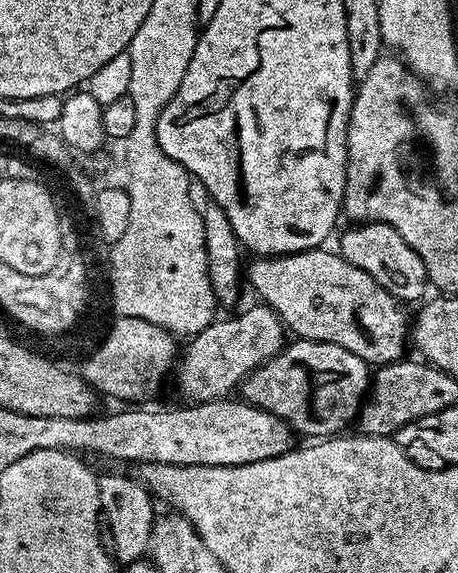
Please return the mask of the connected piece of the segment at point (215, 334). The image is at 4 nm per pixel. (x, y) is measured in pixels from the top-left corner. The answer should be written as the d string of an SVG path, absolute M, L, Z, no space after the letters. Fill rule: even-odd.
M264 305L249 307L234 319L210 323L207 329L188 340L189 348L184 348L175 367L177 391L186 404L210 403L226 398L229 391L238 386L249 372L259 366L259 361L272 359L286 346L287 328L279 316Z

